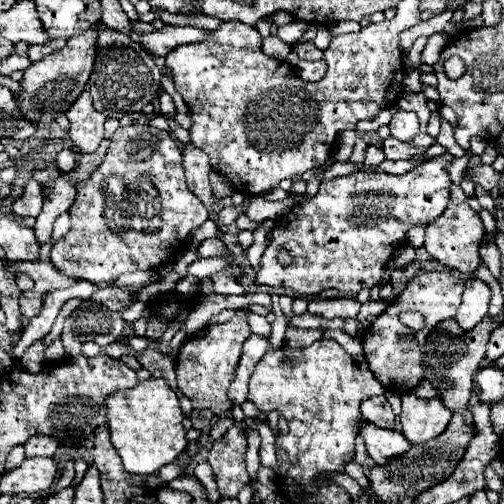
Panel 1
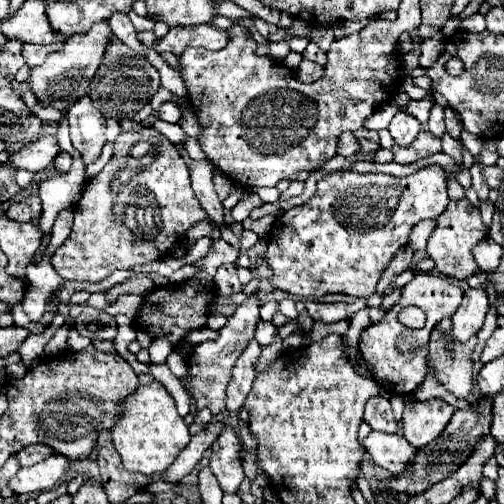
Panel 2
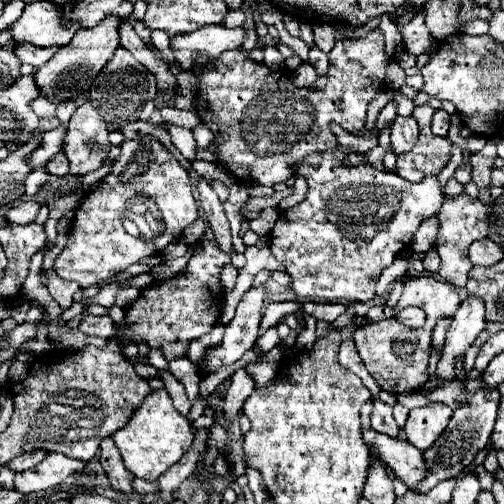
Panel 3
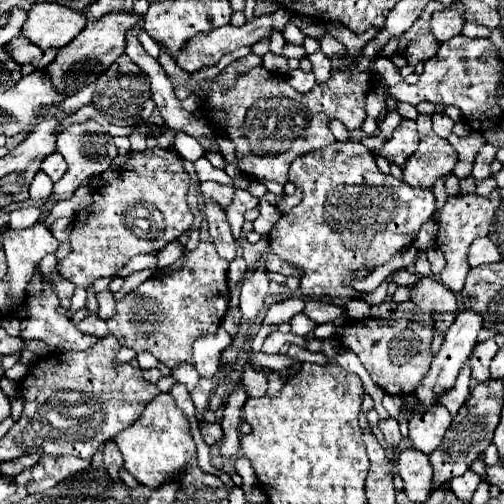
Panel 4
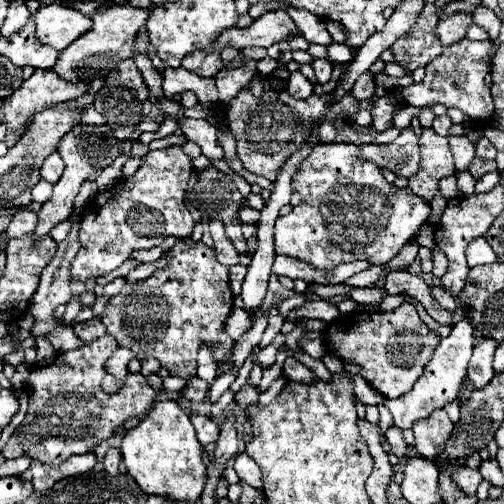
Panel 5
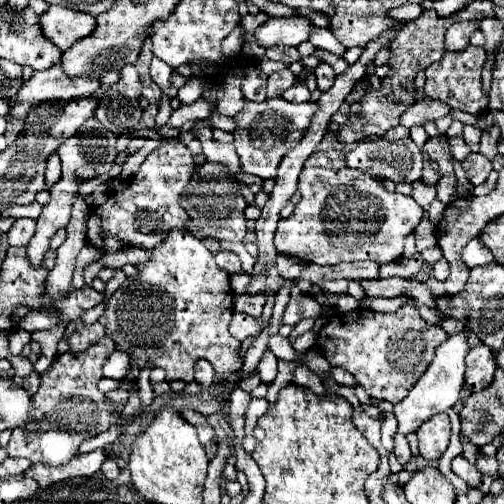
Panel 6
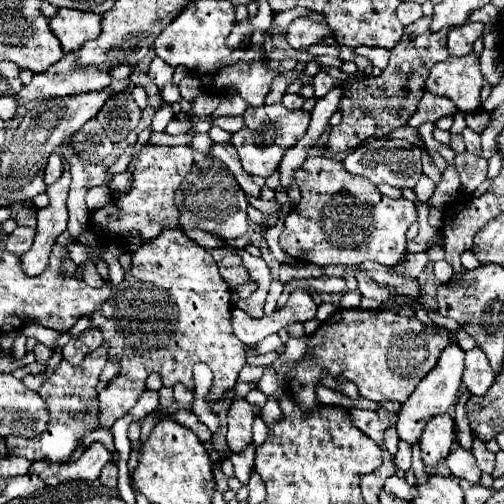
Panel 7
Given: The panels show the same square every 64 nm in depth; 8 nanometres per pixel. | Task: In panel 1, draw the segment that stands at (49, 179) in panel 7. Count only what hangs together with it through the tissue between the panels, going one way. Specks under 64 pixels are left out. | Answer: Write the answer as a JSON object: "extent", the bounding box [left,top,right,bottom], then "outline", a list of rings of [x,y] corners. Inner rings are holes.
{"extent":[56,148,74,172],"outline":[[[70,148],[60,150],[58,158],[56,158],[56,166],[60,168],[60,172],[70,172],[74,168],[74,150],[70,150]]]}

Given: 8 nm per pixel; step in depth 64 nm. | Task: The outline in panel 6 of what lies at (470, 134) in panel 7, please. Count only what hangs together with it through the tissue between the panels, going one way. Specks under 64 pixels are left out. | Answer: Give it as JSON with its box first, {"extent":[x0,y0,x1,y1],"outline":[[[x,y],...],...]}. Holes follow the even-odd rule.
{"extent":[463,125,482,153],"outline":[[[465,125],[463,128],[463,138],[469,145],[472,153],[479,152],[479,142],[481,138],[482,130],[476,126]]]}

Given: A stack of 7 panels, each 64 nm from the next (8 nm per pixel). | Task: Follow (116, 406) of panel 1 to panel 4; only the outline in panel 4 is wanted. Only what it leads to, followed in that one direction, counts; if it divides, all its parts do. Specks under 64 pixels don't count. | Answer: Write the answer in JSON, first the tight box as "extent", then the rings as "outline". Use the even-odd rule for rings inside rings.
{"extent":[114,394,222,494],"outline":[[[158,394],[142,412],[142,416],[124,432],[120,432],[114,442],[118,444],[122,456],[124,456],[124,468],[146,488],[156,490],[172,476],[176,478],[180,490],[184,494],[194,494],[204,486],[222,486],[218,476],[206,474],[200,470],[196,458],[196,444],[190,434],[190,422],[188,416],[176,406],[174,398],[170,394]]]}

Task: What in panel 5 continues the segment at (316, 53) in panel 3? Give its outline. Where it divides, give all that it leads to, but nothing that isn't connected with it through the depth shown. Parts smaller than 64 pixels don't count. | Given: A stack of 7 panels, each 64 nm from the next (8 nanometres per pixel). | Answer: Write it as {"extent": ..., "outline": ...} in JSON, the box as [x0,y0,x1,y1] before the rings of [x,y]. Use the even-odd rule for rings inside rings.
{"extent":[312,58,332,84],"outline":[[[316,58],[314,64],[312,64],[314,72],[316,72],[316,78],[318,78],[318,84],[328,84],[330,82],[330,76],[332,76],[332,64],[328,60],[320,60]]]}

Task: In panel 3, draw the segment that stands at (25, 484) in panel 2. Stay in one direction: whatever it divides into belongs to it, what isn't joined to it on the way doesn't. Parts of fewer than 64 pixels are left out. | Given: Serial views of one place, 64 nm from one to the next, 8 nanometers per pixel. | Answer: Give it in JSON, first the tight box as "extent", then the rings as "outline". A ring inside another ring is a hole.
{"extent":[14,454,84,494],"outline":[[[48,454],[36,470],[24,470],[18,472],[14,478],[14,488],[22,494],[32,492],[46,492],[54,486],[58,486],[66,476],[80,472],[84,468],[82,460],[64,456],[64,454]]]}

